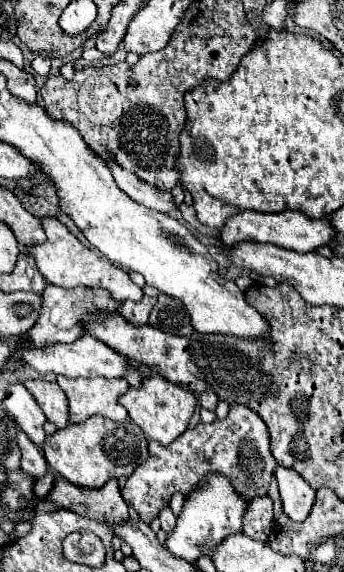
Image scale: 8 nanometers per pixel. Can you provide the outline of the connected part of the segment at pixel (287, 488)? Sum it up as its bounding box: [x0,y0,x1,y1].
[275,466,315,522]

